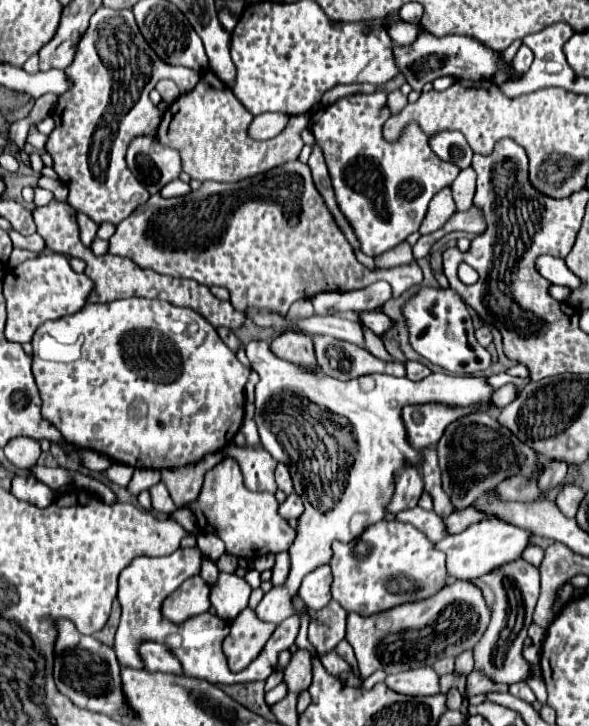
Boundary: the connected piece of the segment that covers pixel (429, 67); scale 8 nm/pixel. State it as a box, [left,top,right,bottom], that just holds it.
[393,33,509,91]

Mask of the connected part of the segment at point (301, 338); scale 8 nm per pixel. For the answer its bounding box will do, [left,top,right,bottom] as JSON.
[271,331,315,369]

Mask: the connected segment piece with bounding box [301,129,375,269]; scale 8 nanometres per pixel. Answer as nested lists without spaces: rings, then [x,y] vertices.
[[[305,129],[305,131],[301,133],[301,139],[305,141],[305,145],[311,145],[311,149],[313,149],[313,153],[311,153],[311,157],[309,157],[309,163],[307,163],[307,165],[309,165],[309,169],[311,169],[311,175],[313,175],[315,187],[319,189],[319,193],[321,193],[321,197],[323,197],[323,201],[325,201],[325,205],[327,205],[329,213],[335,217],[335,223],[339,225],[339,229],[343,229],[343,235],[345,235],[345,237],[347,237],[347,241],[351,243],[351,247],[353,247],[353,253],[355,253],[357,261],[359,261],[359,263],[363,263],[367,269],[375,269],[373,259],[361,253],[361,249],[359,249],[359,241],[357,241],[357,237],[355,237],[355,233],[353,233],[351,225],[347,223],[347,219],[343,217],[343,213],[341,213],[341,211],[339,211],[339,207],[337,207],[335,193],[333,193],[333,189],[331,189],[331,177],[329,177],[329,171],[327,171],[327,165],[325,165],[325,159],[323,159],[321,149],[319,149],[319,147],[315,147],[315,137],[311,135],[311,131],[307,131],[307,129]]]

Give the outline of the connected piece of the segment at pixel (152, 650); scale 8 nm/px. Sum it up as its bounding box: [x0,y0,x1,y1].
[139,641,183,673]

